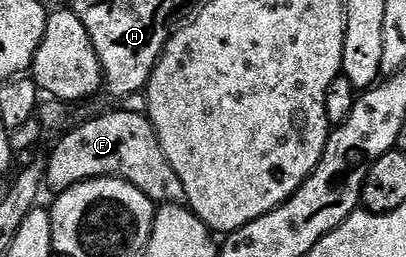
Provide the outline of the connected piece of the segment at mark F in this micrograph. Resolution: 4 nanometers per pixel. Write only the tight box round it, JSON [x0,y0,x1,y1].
[44,110,185,205]

